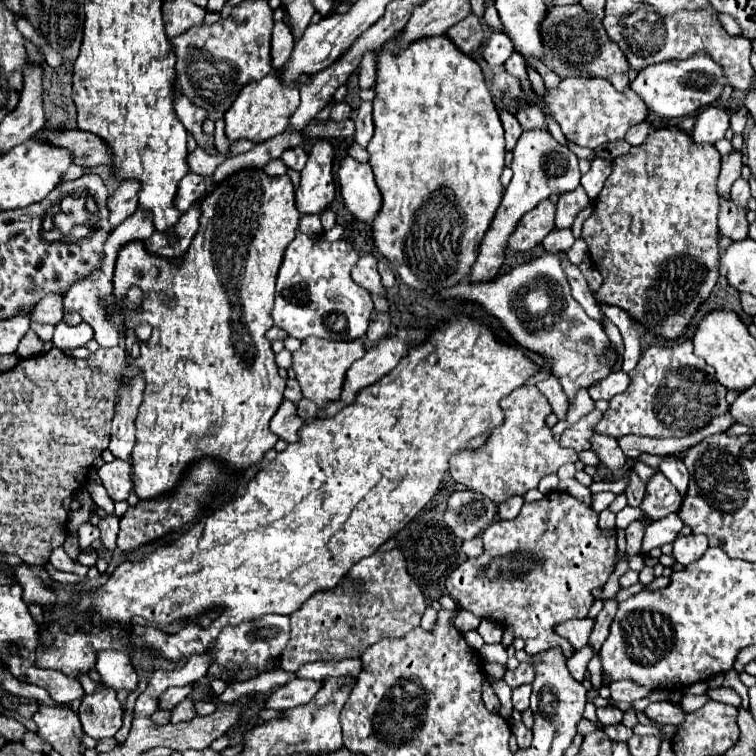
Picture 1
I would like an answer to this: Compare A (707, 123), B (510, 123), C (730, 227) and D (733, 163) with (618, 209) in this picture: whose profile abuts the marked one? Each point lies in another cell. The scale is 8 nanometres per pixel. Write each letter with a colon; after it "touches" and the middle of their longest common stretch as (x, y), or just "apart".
A: touches (698, 143)
B: apart
C: touches (717, 217)
D: touches (718, 177)

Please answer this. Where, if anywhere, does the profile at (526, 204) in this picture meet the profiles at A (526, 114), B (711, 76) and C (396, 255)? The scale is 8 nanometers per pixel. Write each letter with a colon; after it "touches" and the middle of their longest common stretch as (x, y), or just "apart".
A: touches (536, 128)
B: apart
C: touches (486, 231)

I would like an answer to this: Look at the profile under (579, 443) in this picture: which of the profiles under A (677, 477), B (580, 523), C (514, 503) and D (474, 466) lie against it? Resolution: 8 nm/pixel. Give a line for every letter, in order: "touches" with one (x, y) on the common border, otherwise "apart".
A: apart
B: apart
C: apart
D: touches (567, 447)

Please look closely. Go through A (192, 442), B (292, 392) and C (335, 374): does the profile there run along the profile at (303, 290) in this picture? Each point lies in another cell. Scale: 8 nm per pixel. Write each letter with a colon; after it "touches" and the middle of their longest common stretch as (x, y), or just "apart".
A: touches (276, 278)
B: apart
C: touches (328, 339)

